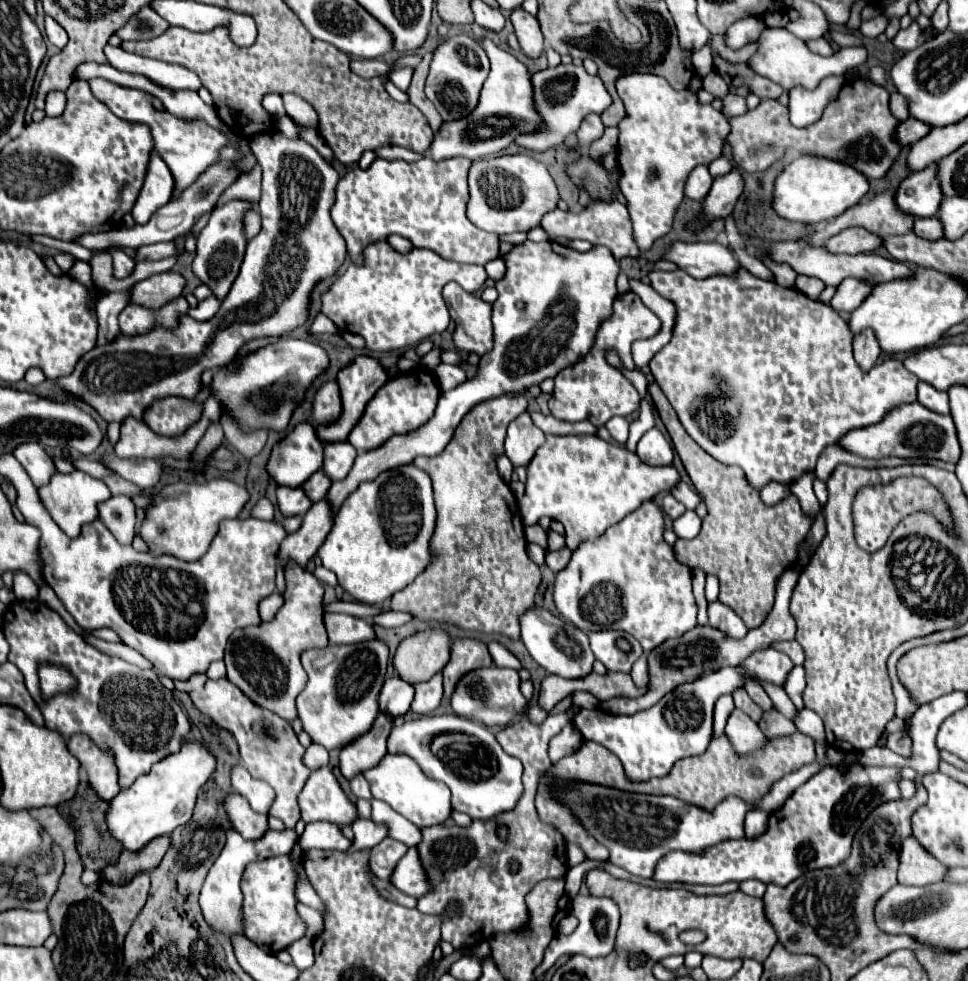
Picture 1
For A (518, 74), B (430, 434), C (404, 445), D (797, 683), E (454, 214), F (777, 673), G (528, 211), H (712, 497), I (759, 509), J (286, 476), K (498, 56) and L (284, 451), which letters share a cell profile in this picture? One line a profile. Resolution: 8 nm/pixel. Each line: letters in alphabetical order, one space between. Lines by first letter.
A K
B C
D
E
F
G
H I
J L

